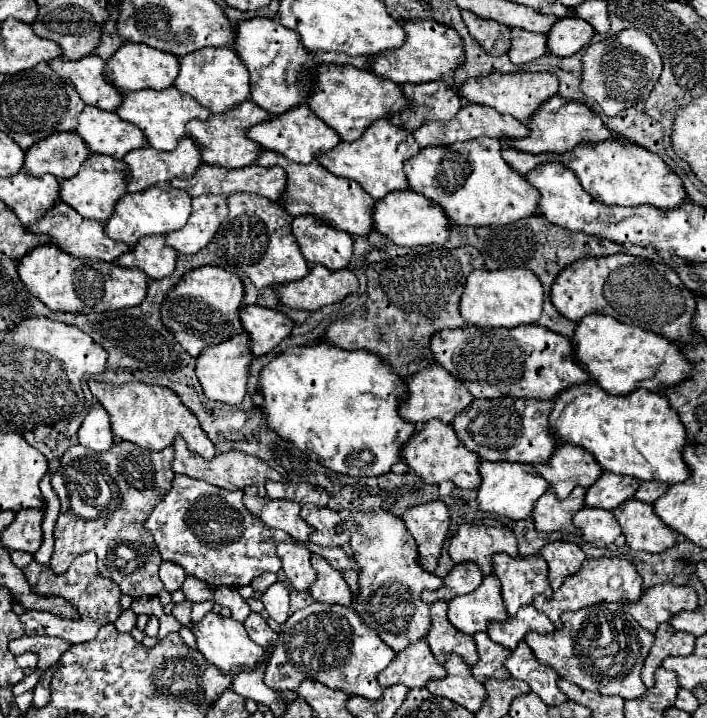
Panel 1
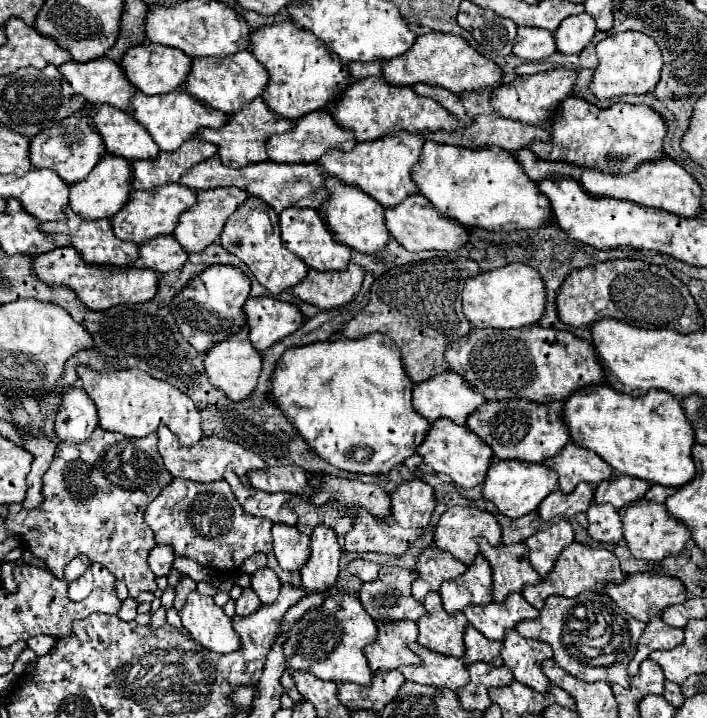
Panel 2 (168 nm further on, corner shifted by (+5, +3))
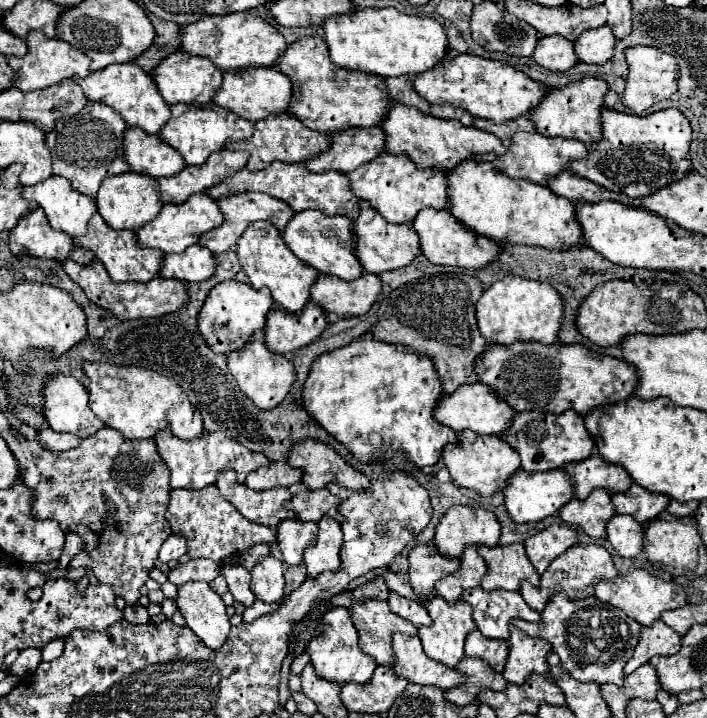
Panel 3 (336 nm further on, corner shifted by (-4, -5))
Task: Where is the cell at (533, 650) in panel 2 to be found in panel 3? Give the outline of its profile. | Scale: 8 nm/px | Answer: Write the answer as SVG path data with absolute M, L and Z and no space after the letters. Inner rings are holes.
M510 624L508 642L510 642L510 654L508 654L504 672L502 672L506 682L522 684L526 680L526 676L530 676L530 674L546 674L548 672L546 656L552 648L546 640L532 638Z

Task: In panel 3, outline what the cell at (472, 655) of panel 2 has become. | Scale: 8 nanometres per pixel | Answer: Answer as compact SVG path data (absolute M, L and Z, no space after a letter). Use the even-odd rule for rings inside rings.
M472 630L466 636L466 654L486 660L496 672L504 670L508 658L508 640L492 640L480 634L480 630Z

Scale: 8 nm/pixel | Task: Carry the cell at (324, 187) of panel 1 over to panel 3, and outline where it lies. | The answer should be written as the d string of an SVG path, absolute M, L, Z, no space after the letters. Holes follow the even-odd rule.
M360 200L360 216L358 220L354 220L354 236L356 236L356 246L358 246L356 256L360 264L364 266L364 270L370 274L382 274L388 270L404 268L412 264L416 256L422 254L420 238L412 230L412 226L388 224L366 200Z

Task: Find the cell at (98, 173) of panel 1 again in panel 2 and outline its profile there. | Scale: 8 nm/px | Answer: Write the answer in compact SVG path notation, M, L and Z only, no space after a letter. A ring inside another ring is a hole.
M107 152L97 162L97 166L91 170L91 176L87 176L85 180L69 186L69 206L83 220L113 218L115 212L119 212L119 208L123 208L123 204L129 200L131 178L133 178L131 162L121 158L121 156L113 156L113 154Z

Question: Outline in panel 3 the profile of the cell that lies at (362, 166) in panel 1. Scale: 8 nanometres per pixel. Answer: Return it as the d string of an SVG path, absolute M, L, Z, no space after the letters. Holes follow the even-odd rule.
M382 152L376 160L370 160L368 164L348 172L352 192L370 202L370 206L380 212L388 222L392 224L412 224L416 214L422 208L436 208L436 210L448 210L448 180L444 172L432 170L420 170L408 160L408 156L392 156L388 152Z

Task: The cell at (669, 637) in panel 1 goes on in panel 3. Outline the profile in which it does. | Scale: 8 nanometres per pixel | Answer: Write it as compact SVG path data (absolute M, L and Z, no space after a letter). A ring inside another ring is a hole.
M656 620L652 626L640 630L640 640L634 648L634 656L626 662L624 674L634 672L638 666L646 664L652 656L670 656L680 650L682 638L668 628L662 620Z

